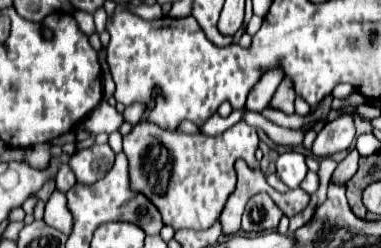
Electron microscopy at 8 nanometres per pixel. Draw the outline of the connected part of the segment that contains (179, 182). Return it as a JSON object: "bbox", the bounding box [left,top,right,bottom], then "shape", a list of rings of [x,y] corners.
{"bbox":[123,120,259,230],"shape":[[[141,120],[123,136],[123,152],[129,158],[129,176],[135,192],[151,196],[167,226],[181,230],[207,230],[221,216],[227,198],[235,192],[235,160],[247,160],[249,168],[259,170],[255,150],[259,148],[257,130],[237,122],[221,136],[165,132],[147,120]]]}

